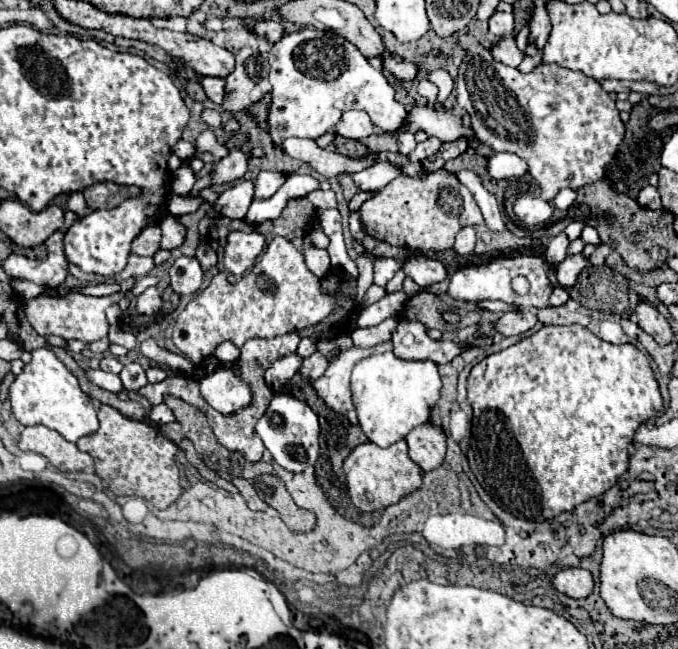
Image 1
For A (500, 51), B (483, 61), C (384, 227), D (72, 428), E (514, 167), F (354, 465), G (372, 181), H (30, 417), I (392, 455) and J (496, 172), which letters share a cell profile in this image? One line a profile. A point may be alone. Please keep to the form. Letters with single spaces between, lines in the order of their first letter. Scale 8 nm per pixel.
A
B
C
D H
E J
F I
G

